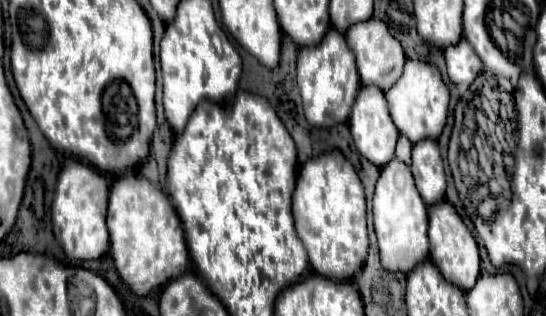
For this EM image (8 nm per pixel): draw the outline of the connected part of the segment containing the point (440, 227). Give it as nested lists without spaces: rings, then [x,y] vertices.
[[[446,200],[438,202],[438,206],[430,206],[428,216],[430,216],[430,230],[428,230],[430,260],[440,270],[446,282],[458,286],[460,290],[470,290],[480,276],[480,254],[478,254],[476,240],[472,238],[470,230],[462,222],[454,206],[448,204]]]

